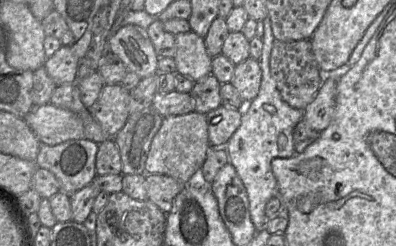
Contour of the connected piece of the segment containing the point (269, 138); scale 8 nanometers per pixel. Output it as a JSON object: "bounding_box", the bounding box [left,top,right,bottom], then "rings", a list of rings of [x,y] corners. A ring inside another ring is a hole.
{"bounding_box":[224,16,303,230],"rings":[[[269,16],[263,20],[263,23],[260,89],[257,96],[242,110],[241,123],[224,147],[228,154],[228,162],[233,165],[246,189],[250,217],[257,230],[264,228],[267,219],[266,203],[271,197],[277,195],[277,181],[272,172],[271,161],[275,158],[290,158],[295,155],[293,131],[303,119],[303,110],[293,108],[283,100],[271,75],[270,55],[275,38]]]}

